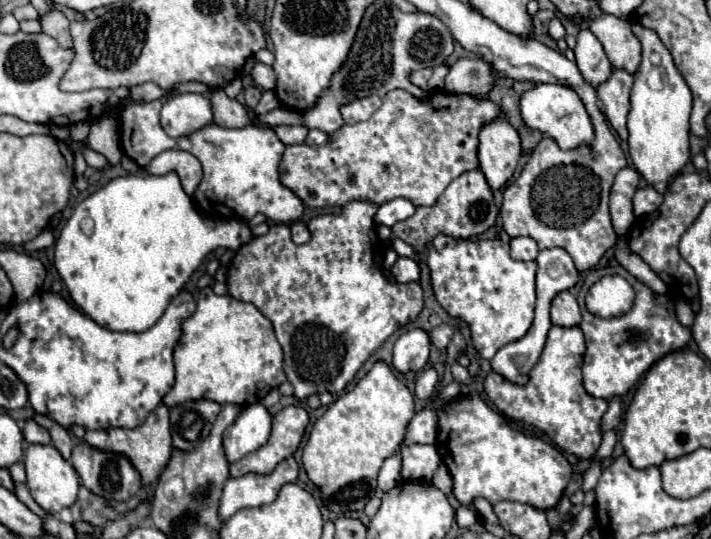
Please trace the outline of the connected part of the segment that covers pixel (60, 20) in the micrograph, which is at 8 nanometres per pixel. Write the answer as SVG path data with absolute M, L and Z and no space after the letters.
M53 8L41 20L41 26L43 26L43 32L49 34L51 38L55 38L61 48L73 48L73 40L71 40L71 34L69 34L69 20L59 10Z

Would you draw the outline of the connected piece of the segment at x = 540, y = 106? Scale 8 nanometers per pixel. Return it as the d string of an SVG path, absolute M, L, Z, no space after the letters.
M539 84L533 90L525 92L521 98L521 116L529 128L535 128L547 136L551 136L561 150L593 146L595 128L591 116L587 114L583 102L575 94L573 88L555 86L555 84Z

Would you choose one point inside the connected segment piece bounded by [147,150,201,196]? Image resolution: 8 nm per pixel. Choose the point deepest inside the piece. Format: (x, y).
(186, 166)

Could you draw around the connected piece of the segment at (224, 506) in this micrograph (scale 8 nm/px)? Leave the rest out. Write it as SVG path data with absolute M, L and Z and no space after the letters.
M293 456L279 462L271 474L249 472L241 478L229 478L223 488L219 506L221 520L231 518L241 508L271 504L277 498L279 488L283 484L295 482L295 478L297 478L297 462Z

